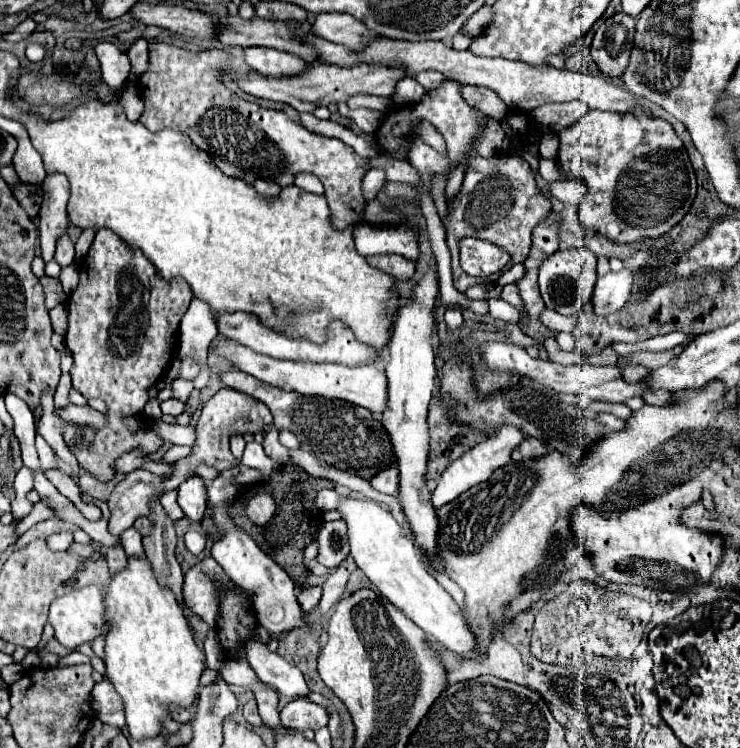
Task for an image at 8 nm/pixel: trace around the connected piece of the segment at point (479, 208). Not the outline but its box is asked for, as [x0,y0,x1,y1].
[447,153,551,293]

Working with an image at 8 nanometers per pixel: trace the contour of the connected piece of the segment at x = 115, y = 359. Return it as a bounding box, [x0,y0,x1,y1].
[65,229,193,481]

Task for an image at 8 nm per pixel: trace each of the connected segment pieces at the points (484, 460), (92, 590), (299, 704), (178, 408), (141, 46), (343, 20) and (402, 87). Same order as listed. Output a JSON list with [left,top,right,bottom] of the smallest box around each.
[[433,425,525,509],[49,585,105,649],[281,697,329,731],[161,399,185,415],[127,39,147,83],[311,13,373,49],[393,77,425,105]]

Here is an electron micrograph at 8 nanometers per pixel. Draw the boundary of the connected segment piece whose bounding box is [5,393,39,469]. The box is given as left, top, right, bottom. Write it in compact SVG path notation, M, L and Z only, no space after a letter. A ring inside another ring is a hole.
M13 393L5 395L5 405L9 415L13 417L15 425L15 437L21 443L21 455L25 467L37 467L37 451L35 451L35 423L33 414L28 405L21 399L17 399Z

